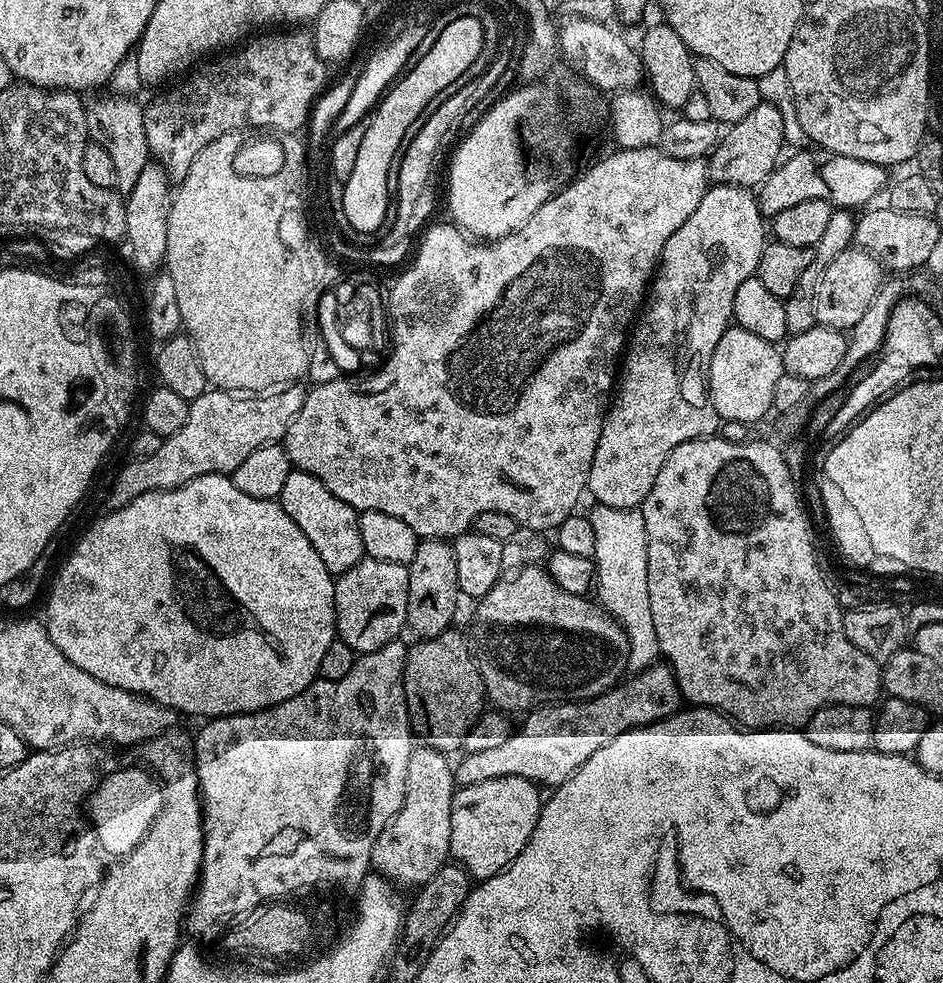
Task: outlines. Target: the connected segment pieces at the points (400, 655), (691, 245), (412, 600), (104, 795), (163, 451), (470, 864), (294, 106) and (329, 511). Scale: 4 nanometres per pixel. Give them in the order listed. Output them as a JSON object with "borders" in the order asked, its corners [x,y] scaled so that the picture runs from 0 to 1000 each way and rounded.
{"borders":[[[[421,649],[409,653],[409,657],[401,661],[385,664],[371,682],[371,686],[367,686],[367,690],[336,691],[324,702],[312,706],[312,710],[303,710],[303,714],[295,714],[273,724],[259,724],[255,728],[230,728],[222,731],[217,736],[221,738],[206,749],[206,772],[216,827],[216,864],[212,894],[197,925],[197,944],[198,947],[200,944],[204,952],[229,951],[229,944],[240,942],[243,934],[259,932],[285,918],[309,913],[305,910],[317,903],[331,903],[334,899],[362,899],[369,907],[378,909],[383,906],[386,894],[391,891],[394,883],[397,857],[418,832],[418,828],[424,826],[426,816],[431,812],[431,779],[435,779],[439,746],[433,732],[428,705],[428,679],[434,656],[427,655],[426,652],[427,650]]],[[[755,187],[747,196],[744,205],[740,205],[740,214],[715,234],[706,250],[703,251],[703,258],[700,260],[700,268],[689,286],[689,292],[685,298],[685,304],[681,310],[681,316],[673,327],[668,338],[668,345],[664,351],[664,357],[660,362],[660,373],[655,378],[655,390],[651,395],[651,402],[647,407],[645,422],[641,424],[638,442],[634,446],[634,458],[630,458],[630,470],[626,470],[626,482],[624,483],[622,504],[634,513],[651,515],[652,517],[678,518],[682,513],[685,503],[689,503],[689,494],[694,494],[694,486],[698,486],[698,478],[702,478],[702,470],[710,466],[710,458],[715,454],[723,454],[723,450],[733,448],[744,448],[748,444],[758,444],[765,438],[766,428],[757,417],[755,406],[751,400],[751,377],[753,376],[753,364],[757,364],[757,356],[761,352],[761,344],[777,329],[776,316],[778,315],[778,299],[787,287],[799,284],[802,279],[802,272],[806,266],[806,259],[812,247],[812,224],[806,214],[806,205],[801,194],[783,187]]],[[[457,547],[446,548],[441,567],[437,573],[432,575],[435,596],[433,597],[433,615],[431,625],[433,626],[432,638],[438,639],[445,649],[463,647],[470,643],[476,642],[480,638],[479,630],[484,627],[484,613],[490,610],[490,603],[486,596],[486,572],[481,568],[481,560],[478,552],[473,549],[459,549]]],[[[129,781],[109,788],[91,815],[91,828],[105,864],[123,871],[121,873],[130,873],[144,863],[164,836],[176,813],[166,790],[148,781]]],[[[311,389],[283,401],[251,401],[232,397],[217,397],[210,406],[203,408],[197,430],[189,442],[171,447],[168,458],[158,464],[137,467],[137,472],[123,484],[115,501],[115,517],[122,519],[142,511],[156,501],[175,501],[191,496],[218,482],[244,482],[274,454],[300,449],[308,429],[320,417],[324,402],[323,392]]],[[[548,789],[520,791],[507,800],[485,801],[477,824],[477,871],[493,883],[502,896],[517,895],[528,889],[562,857],[575,821],[574,803]]],[[[288,32],[293,33],[256,44],[246,51],[251,53],[243,52],[225,59],[230,61],[216,63],[222,65],[213,64],[199,75],[205,77],[196,76],[187,83],[192,85],[183,84],[179,94],[155,106],[153,128],[157,153],[160,162],[177,175],[179,184],[195,183],[201,165],[206,165],[206,161],[210,161],[210,157],[235,136],[249,134],[252,130],[314,136],[319,133],[318,129],[321,131],[328,125],[332,106],[346,90],[345,63],[337,59],[326,32]]],[[[311,479],[299,493],[299,503],[295,511],[324,547],[329,547],[329,555],[337,560],[337,568],[346,572],[346,580],[359,584],[371,580],[381,570],[387,569],[384,555],[384,543],[382,542],[382,527],[376,517],[371,516],[363,507],[354,507],[333,482]]]]}

